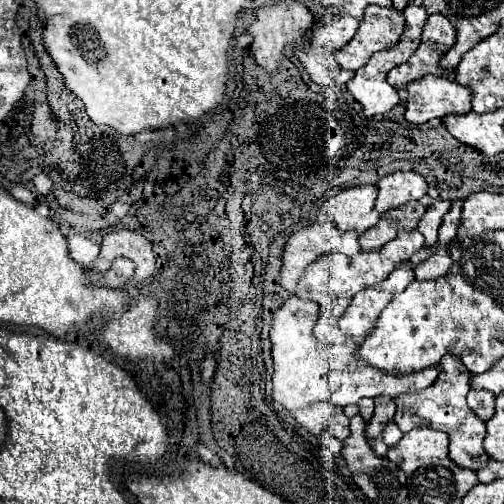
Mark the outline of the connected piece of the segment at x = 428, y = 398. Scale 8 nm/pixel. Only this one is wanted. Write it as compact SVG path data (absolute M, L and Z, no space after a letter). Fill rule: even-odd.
M447 353L441 361L445 361L445 359L451 359L453 363L443 367L443 371L439 371L435 383L427 391L413 393L413 395L399 395L395 399L395 405L397 405L395 423L403 433L407 433L411 427L417 427L417 425L423 425L423 423L431 425L433 429L445 431L451 439L451 443L449 443L451 461L457 463L459 467L479 471L487 465L487 451L483 451L485 423L465 403L465 395L469 391L469 371L467 371L467 367L463 367L463 363L457 355ZM407 409L411 409L411 415L407 415L409 413ZM409 419L415 421L415 423L409 423Z

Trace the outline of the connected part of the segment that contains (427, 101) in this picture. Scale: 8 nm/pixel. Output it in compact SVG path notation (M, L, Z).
M427 75L407 87L407 111L409 123L427 123L433 117L461 115L471 111L471 91L459 87L459 83L435 75Z

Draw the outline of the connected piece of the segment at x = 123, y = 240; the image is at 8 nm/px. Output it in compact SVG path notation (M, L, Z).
M127 229L113 231L103 237L101 253L95 259L95 263L91 265L91 269L103 273L111 267L111 263L119 255L133 261L135 266L133 279L135 281L143 281L143 277L150 276L155 271L155 257L153 257L149 239L145 239L137 231L127 231Z

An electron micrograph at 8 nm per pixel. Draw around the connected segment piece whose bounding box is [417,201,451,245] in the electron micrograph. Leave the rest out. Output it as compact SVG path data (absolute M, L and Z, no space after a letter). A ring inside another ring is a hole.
M435 201L433 205L429 205L425 215L421 217L417 229L425 235L425 245L433 245L437 241L437 231L439 231L441 219L449 211L449 207L451 207L449 201Z

